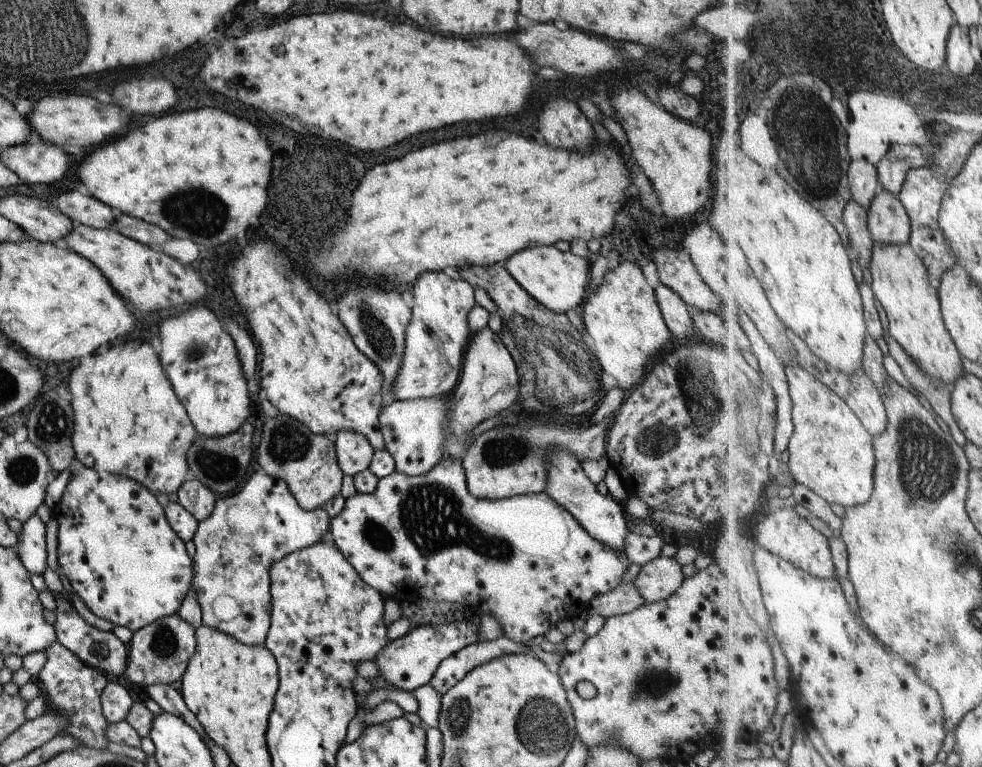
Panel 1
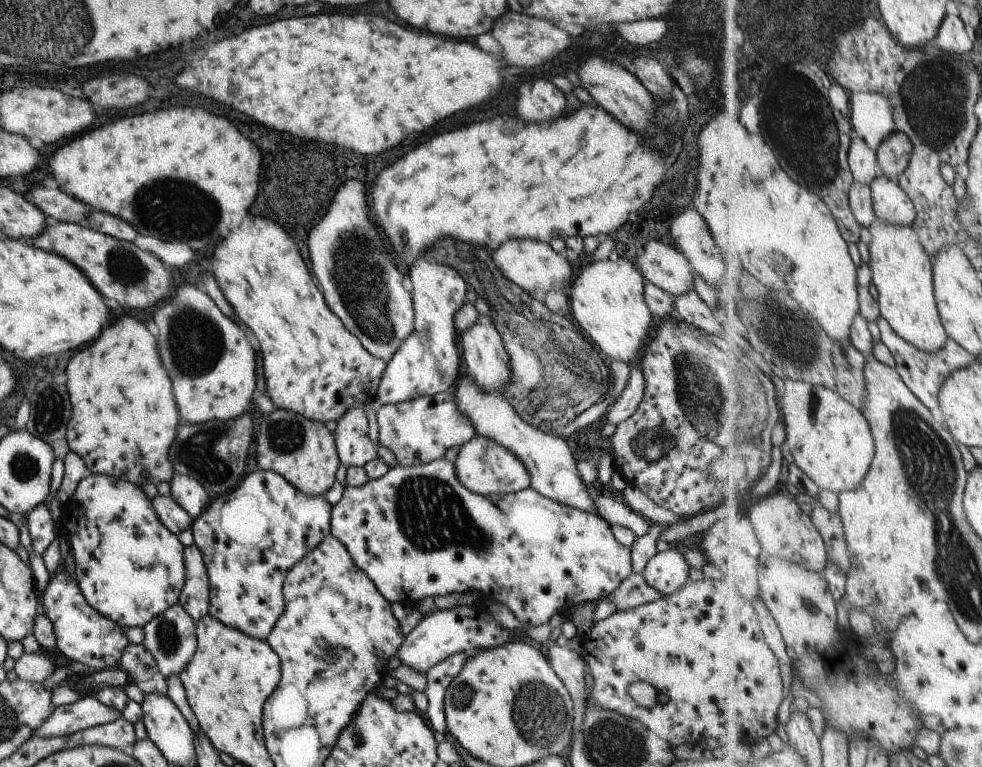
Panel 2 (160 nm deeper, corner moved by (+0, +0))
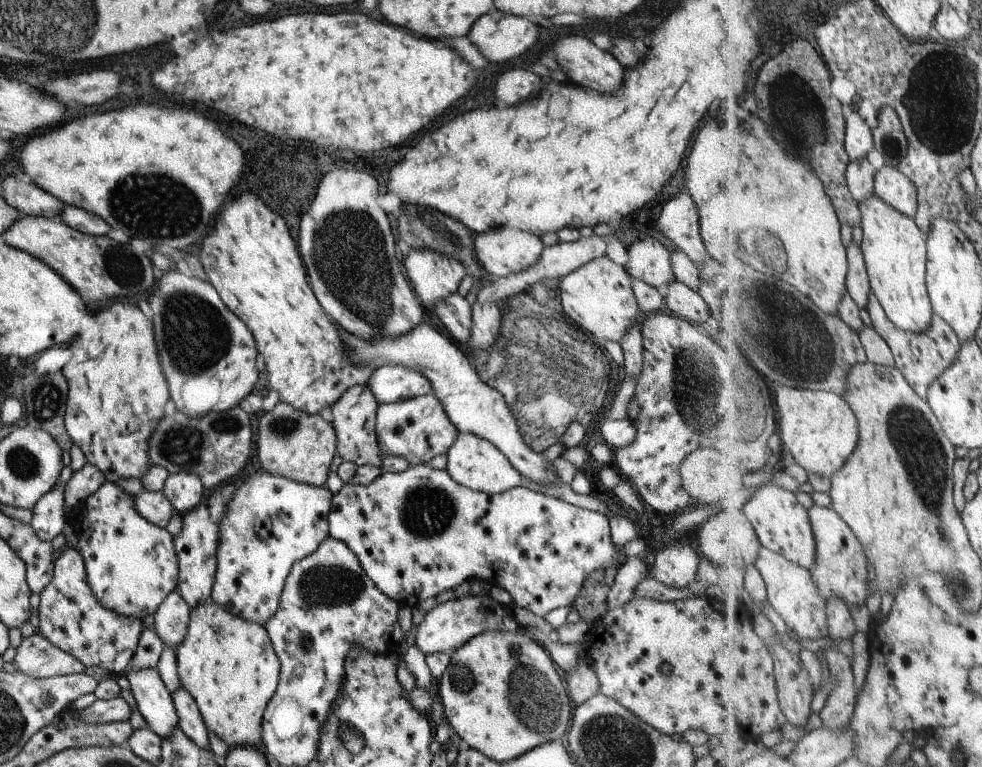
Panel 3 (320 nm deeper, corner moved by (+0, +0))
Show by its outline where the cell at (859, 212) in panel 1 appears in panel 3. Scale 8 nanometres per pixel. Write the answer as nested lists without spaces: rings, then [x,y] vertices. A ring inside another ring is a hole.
[[[867,157],[850,161],[846,169],[848,187],[859,202],[875,194],[877,173]]]

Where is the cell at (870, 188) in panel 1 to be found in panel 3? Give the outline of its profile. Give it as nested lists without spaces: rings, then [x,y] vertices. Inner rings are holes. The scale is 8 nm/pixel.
[[[855,108],[848,111],[845,136],[845,146],[851,161],[865,158],[875,146],[873,129]]]

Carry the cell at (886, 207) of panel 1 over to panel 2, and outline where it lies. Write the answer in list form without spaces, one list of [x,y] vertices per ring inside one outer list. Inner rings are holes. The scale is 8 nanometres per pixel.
[[[883,174],[875,177],[870,187],[877,218],[894,225],[913,226],[916,206],[897,179]]]

